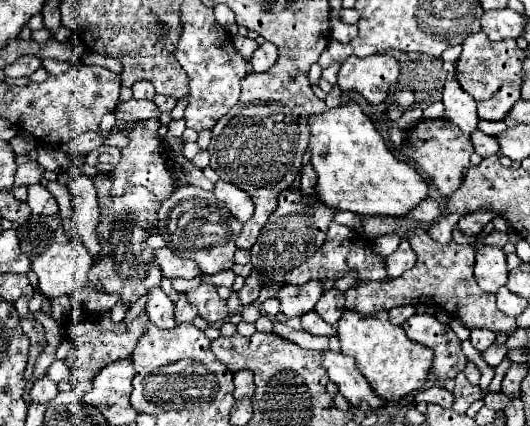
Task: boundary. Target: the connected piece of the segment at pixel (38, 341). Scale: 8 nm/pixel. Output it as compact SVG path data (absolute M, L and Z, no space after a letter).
M21 318L21 320L19 320L19 324L21 324L23 332L25 332L25 334L29 336L29 340L31 340L29 366L27 366L27 372L25 372L25 378L27 378L27 380L31 380L33 364L35 364L37 356L43 352L45 344L47 344L47 340L45 340L45 330L43 330L43 326L41 326L37 320L33 320L33 318Z

